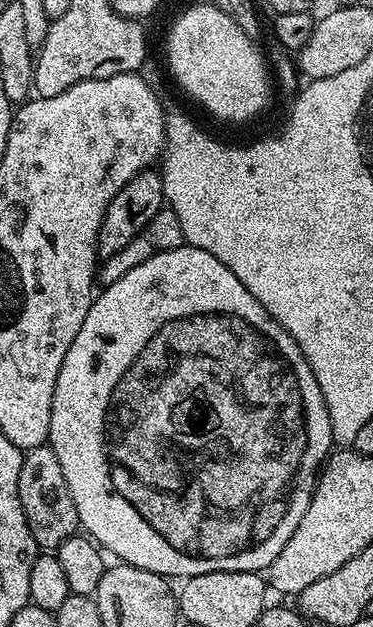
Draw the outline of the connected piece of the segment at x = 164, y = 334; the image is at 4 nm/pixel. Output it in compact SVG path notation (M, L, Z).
M185 243L181 249L153 252L152 257L146 259L146 263L138 263L138 267L134 267L134 271L126 271L126 275L122 275L122 279L118 279L118 283L103 286L95 294L90 311L86 311L82 331L78 331L78 335L74 335L74 343L70 343L70 351L66 351L66 359L62 359L62 371L58 371L58 383L54 387L47 444L51 445L54 455L58 455L58 464L62 467L62 475L66 475L66 487L70 487L74 507L78 511L83 532L87 536L107 550L109 554L112 552L116 559L123 564L154 571L159 577L165 579L173 579L172 577L187 579L194 575L213 573L214 571L255 573L267 570L268 566L274 563L274 559L278 559L278 551L282 551L282 547L286 547L286 539L290 539L290 535L294 535L294 527L298 527L302 515L306 515L306 507L310 507L312 492L316 489L316 478L325 464L334 442L330 415L326 411L326 403L322 391L318 387L318 379L314 379L314 371L310 371L310 363L306 363L298 343L294 343L292 336L269 315L266 307L262 307L262 303L258 303L258 299L254 299L254 295L250 295L250 291L246 291L246 287L242 287L242 279L238 279L238 275L234 275L234 271L230 271L230 267L218 263L218 259L214 259L214 255L210 255L210 251L196 249Z

